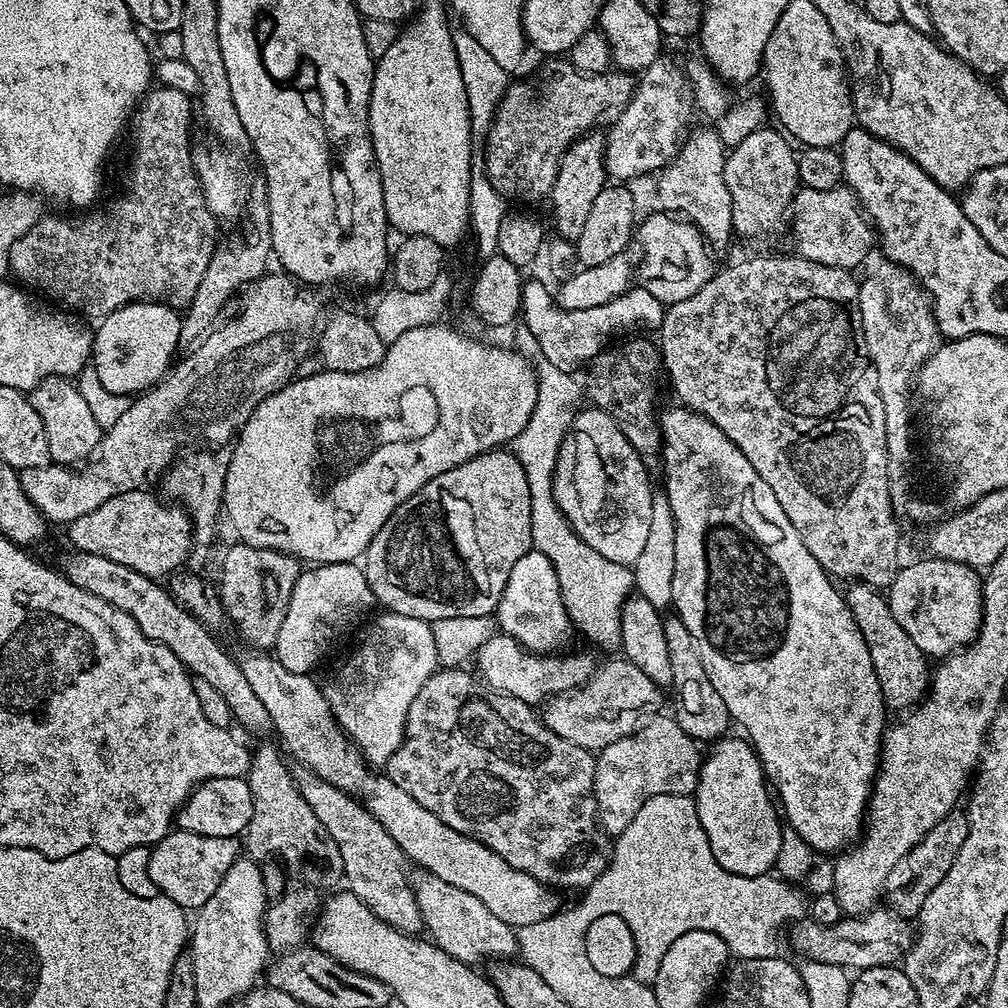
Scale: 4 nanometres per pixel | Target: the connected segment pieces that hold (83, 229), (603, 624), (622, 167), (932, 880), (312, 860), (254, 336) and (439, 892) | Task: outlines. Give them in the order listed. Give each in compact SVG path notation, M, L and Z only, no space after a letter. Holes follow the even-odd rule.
M179 86L153 87L148 95L139 101L134 113L136 137L132 140L132 165L128 168L128 193L125 196L118 197L109 208L104 208L101 212L92 210L87 214L76 214L73 220L68 216L41 215L40 219L36 221L36 225L24 234L10 250L8 266L11 275L16 275L17 278L15 277L15 279L21 285L31 289L33 293L39 294L41 297L47 298L49 301L55 302L57 305L63 306L65 309L71 310L73 313L79 314L84 318L89 318L88 316L96 316L95 318L109 316L114 310L118 310L127 304L134 304L137 300L163 302L177 310L187 309L194 298L194 294L198 294L198 286L202 286L202 274L206 274L206 266L210 266L210 258L214 255L218 247L218 239L216 240L218 221L204 197L204 191L200 185L200 179L196 173L194 163L192 112L194 116L193 97L182 94Z
M520 324L514 330L513 349L532 364L536 374L534 412L522 432L510 442L510 450L522 464L530 487L532 546L550 560L573 627L584 632L596 645L606 650L617 649L621 640L621 610L635 587L633 571L625 564L603 558L593 547L582 543L561 513L552 492L553 471L561 442L584 402L583 381L575 373L551 365L528 327Z
M668 54L650 62L647 70L639 73L636 90L626 110L622 110L620 117L607 129L604 141L607 175L616 182L632 182L628 180L635 176L644 176L647 172L659 173L680 151L690 128L688 119L691 116L692 96L688 93L683 66L675 64Z
M954 810L946 818L942 818L942 822L938 822L938 826L934 826L934 830L930 830L924 835L921 844L908 851L906 858L902 858L902 862L898 862L898 866L890 874L886 889L887 907L897 916L919 917L922 902L926 902L926 898L930 898L930 890L934 890L934 886L938 886L938 882L942 882L942 878L946 878L950 866L954 866L954 858L958 858L958 850L962 850L967 833L968 818L963 811Z
M264 744L257 752L251 753L252 761L246 779L254 810L243 833L242 844L251 859L264 862L267 856L277 856L288 871L284 893L269 903L264 914L268 947L279 954L291 952L293 948L301 947L307 936L309 939L326 899L324 884L328 890L339 889L344 880L344 867L342 854L338 854L338 842L326 834L326 826L322 826L322 822L314 818L314 810L306 806L306 798L302 798L294 782L291 767L287 763L284 765L281 749L273 744ZM320 872L328 872L324 876L324 884L320 881Z
M280 270L269 271L255 280L239 297L240 313L233 320L225 319L217 323L195 345L197 348L181 364L179 361L155 388L131 401L133 404L113 422L112 429L101 435L99 449L91 462L77 468L53 462L37 468L19 469L20 485L22 490L26 490L26 498L38 506L49 525L67 526L82 518L82 514L98 510L98 506L114 498L114 494L126 494L135 488L143 489L151 480L159 481L177 455L176 444L201 440L204 446L224 446L228 439L231 441L239 433L263 400L292 383L298 362L313 355L318 344L318 329L325 315L324 304L316 292L319 291L297 282Z
M423 870L413 871L410 879L423 931L446 954L473 966L479 965L479 960L492 962L517 955L514 929L502 922L502 918L494 918L474 894L466 894L466 890L458 890L458 886L450 886L450 882L442 882L442 878Z

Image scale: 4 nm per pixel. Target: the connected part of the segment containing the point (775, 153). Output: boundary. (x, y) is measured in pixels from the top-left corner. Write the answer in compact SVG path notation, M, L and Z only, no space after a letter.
M763 126L752 130L725 158L726 187L733 202L732 230L737 237L764 240L778 235L783 228L785 231L792 200L801 187L797 149L787 144L783 131L773 128Z

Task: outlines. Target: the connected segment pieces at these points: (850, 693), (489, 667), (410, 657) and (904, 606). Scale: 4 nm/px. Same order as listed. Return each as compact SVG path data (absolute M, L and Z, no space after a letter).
M683 406L675 407L668 409L666 414L661 413L658 418L662 435L662 485L669 496L676 527L671 607L676 608L675 615L684 623L686 630L690 630L690 638L694 638L698 655L702 657L702 666L706 666L706 678L710 678L722 702L726 702L729 717L744 727L743 735L750 741L760 759L767 783L774 789L775 799L782 809L787 827L797 832L810 845L813 853L843 853L859 839L865 825L872 784L876 781L876 770L880 766L880 742L884 738L886 727L884 695L878 686L878 674L874 674L874 662L870 662L870 650L866 650L866 638L862 638L862 630L858 630L858 622L854 622L854 614L850 614L847 599L842 595L841 589L839 592L835 588L837 585L833 577L822 566L818 566L818 558L806 550L806 542L802 542L802 538L798 538L798 530L790 526L786 510L782 510L778 498L774 498L774 490L770 490L770 486L762 482L758 470L746 462L746 454L742 454L742 450L738 450L738 446L734 446L734 442L730 442L730 438L726 438L718 426L714 426L714 422L697 412L689 412Z
M495 634L476 652L475 671L478 673L480 683L489 692L497 692L503 696L518 698L533 706L540 706L552 696L581 688L598 667L598 660L588 652L567 652L563 654L530 652L514 638Z
M385 611L368 628L364 641L344 660L344 665L326 684L328 705L339 722L345 736L360 750L361 756L372 766L387 765L388 760L404 741L406 714L410 714L410 702L422 690L424 683L437 671L438 661L434 650L434 634L429 621L410 618L406 614Z
M927 558L917 564L905 563L896 573L894 582L886 589L886 599L898 626L910 634L914 646L922 650L929 658L947 658L962 648L967 648L980 632L980 623L984 617L984 586L979 571L965 564Z

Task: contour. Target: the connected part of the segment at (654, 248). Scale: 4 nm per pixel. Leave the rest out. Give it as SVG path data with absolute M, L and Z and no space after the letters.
M656 210L653 216L639 221L638 244L639 240L640 264L638 260L634 268L635 283L650 290L650 294L666 306L682 302L690 298L690 294L698 294L714 274L713 253L699 229L683 218Z

